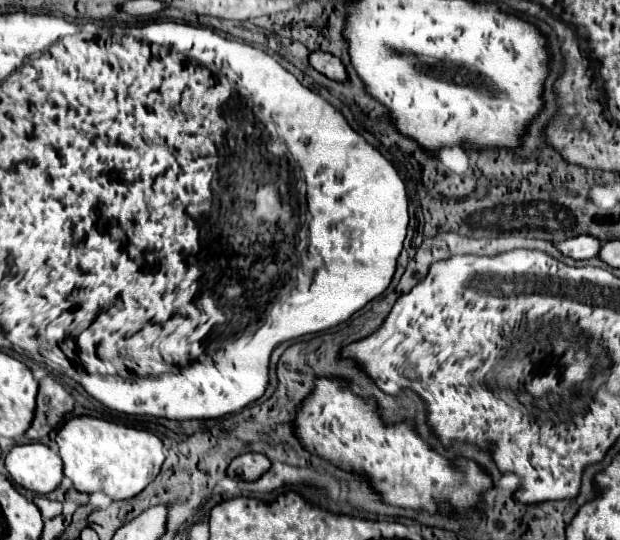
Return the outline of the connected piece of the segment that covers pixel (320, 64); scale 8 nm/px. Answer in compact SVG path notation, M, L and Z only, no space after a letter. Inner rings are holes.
M313 51L309 55L309 63L311 67L315 67L319 73L323 73L325 77L333 79L333 81L349 81L349 75L347 75L347 69L345 65L341 63L341 59L329 55L329 53L323 53L323 51Z

